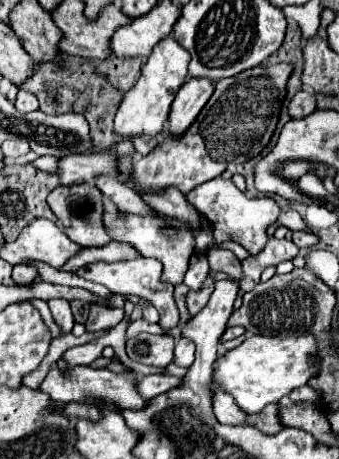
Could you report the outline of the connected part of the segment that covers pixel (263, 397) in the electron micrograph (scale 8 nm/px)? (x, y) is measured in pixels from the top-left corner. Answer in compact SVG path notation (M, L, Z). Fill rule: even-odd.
M253 335L247 337L239 347L229 349L221 355L217 355L215 365L213 365L213 381L221 385L221 389L229 395L233 395L235 403L247 411L247 413L259 413L265 405L269 403L279 403L283 395L289 395L295 387L301 387L309 381L309 377L313 377L317 373L317 367L309 367L307 357L315 355L315 339L311 335L301 335L301 337L261 337L261 335Z

